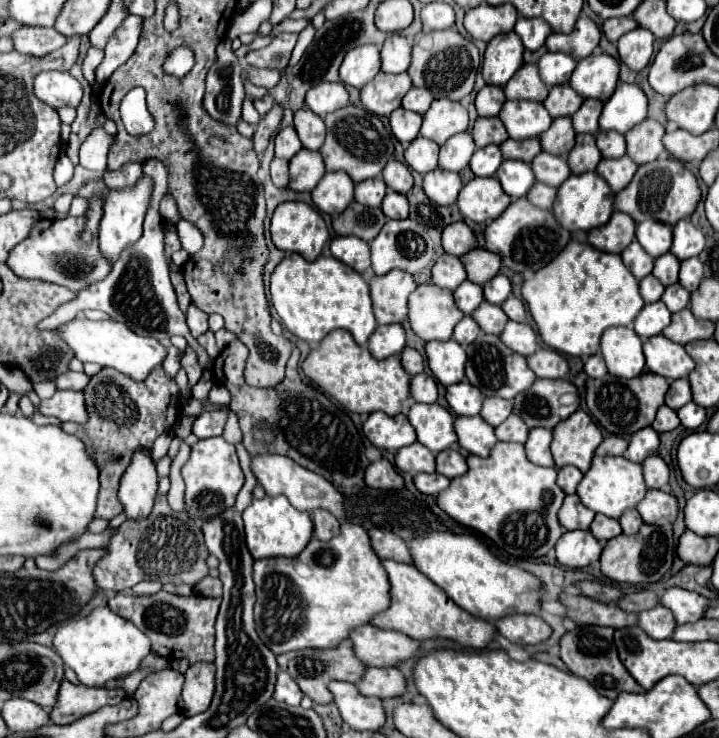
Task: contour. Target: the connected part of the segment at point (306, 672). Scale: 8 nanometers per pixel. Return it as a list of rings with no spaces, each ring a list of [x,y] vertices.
[[[343,640],[335,648],[325,648],[325,650],[313,650],[313,652],[287,652],[277,656],[277,664],[283,672],[287,672],[301,688],[305,696],[309,696],[317,704],[329,704],[333,700],[331,692],[327,690],[327,684],[331,680],[345,680],[345,682],[355,682],[363,676],[365,664],[355,658],[351,652],[351,640]]]

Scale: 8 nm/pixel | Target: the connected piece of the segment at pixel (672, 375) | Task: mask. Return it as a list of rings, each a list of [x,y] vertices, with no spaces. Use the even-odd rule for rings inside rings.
[[[663,334],[645,340],[643,352],[647,360],[647,370],[665,376],[667,380],[685,378],[695,368],[695,362],[685,352],[685,348],[667,340]]]

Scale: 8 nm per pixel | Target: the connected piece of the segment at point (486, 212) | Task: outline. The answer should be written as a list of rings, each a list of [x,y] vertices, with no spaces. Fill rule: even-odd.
[[[473,178],[461,188],[457,198],[459,212],[477,224],[497,218],[509,202],[511,198],[503,192],[497,178]]]

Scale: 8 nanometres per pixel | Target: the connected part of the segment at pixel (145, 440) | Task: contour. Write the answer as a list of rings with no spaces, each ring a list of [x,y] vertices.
[[[103,368],[95,376],[91,376],[87,388],[83,390],[87,402],[89,420],[83,424],[85,434],[89,436],[87,454],[95,460],[99,468],[99,498],[95,518],[111,520],[121,514],[121,502],[117,500],[119,480],[125,474],[131,458],[139,450],[151,450],[157,436],[165,430],[173,428],[179,420],[179,386],[173,378],[169,378],[163,368],[153,368],[147,380],[133,382],[129,376],[121,372],[111,372],[111,368]]]

